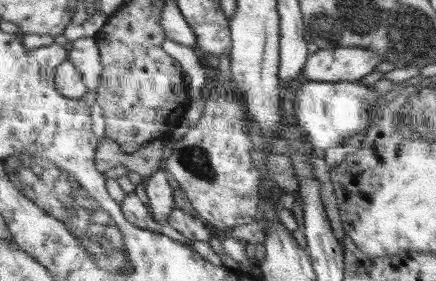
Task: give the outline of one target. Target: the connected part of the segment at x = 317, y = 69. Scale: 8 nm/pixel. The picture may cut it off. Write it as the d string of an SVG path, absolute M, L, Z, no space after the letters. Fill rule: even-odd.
M360 47L318 49L306 59L302 76L308 81L354 82L376 70L384 57Z

